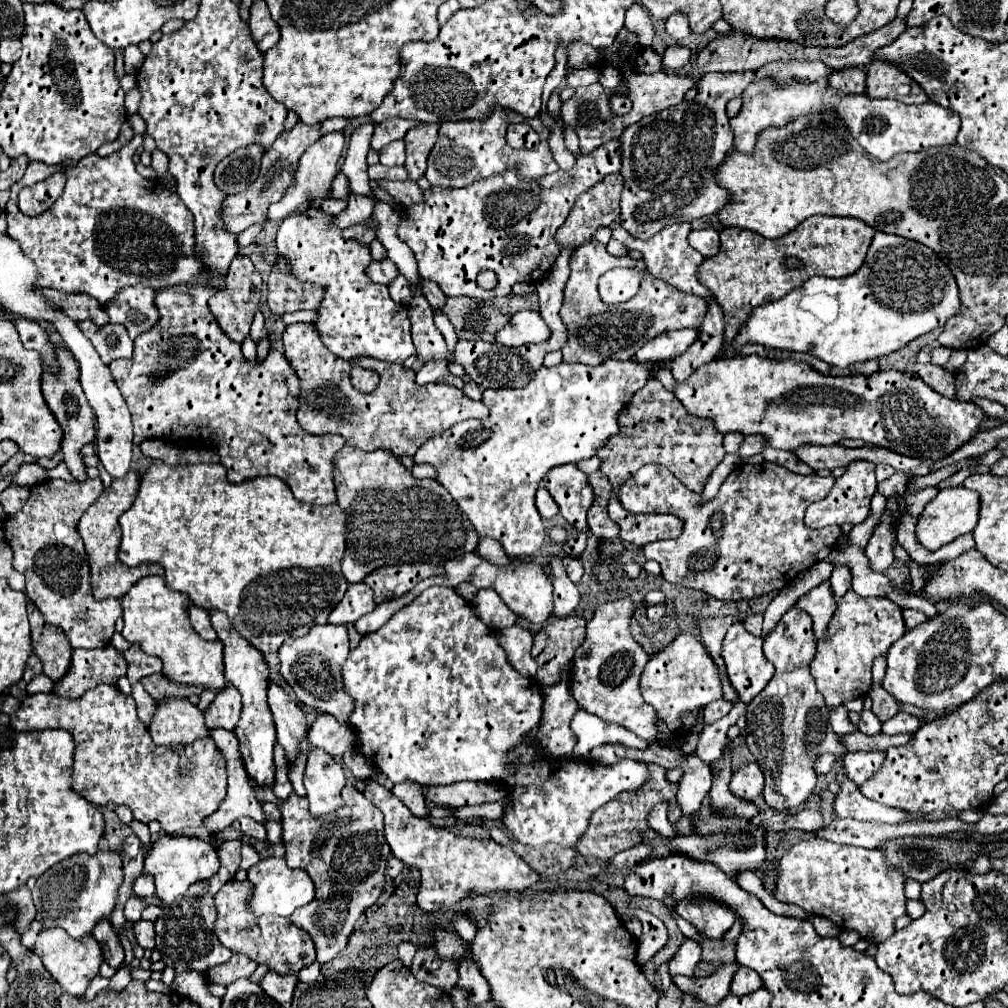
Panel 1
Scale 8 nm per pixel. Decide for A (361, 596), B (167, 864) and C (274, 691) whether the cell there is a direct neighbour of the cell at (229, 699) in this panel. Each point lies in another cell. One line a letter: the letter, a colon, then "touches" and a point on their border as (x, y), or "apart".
A: apart
B: apart
C: apart

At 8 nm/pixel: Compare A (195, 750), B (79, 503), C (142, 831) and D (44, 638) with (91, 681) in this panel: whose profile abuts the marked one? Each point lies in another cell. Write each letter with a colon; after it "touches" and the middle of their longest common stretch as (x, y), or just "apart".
A: touches (99, 685)
B: touches (91, 649)
C: apart
D: touches (71, 661)

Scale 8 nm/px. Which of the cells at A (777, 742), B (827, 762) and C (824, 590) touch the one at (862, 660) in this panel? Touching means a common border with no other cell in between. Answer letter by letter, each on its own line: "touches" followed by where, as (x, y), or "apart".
A: touches (814, 678)
B: apart
C: touches (829, 621)

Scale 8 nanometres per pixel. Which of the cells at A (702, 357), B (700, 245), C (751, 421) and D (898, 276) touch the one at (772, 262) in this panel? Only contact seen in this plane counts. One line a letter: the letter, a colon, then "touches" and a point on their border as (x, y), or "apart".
A: touches (724, 320)
B: touches (719, 249)
C: touches (737, 354)
D: touches (791, 290)

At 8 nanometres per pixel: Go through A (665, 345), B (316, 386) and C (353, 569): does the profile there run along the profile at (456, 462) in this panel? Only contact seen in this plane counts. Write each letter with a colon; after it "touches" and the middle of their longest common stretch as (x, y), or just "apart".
A: touches (648, 361)
B: touches (455, 425)
C: touches (459, 507)

